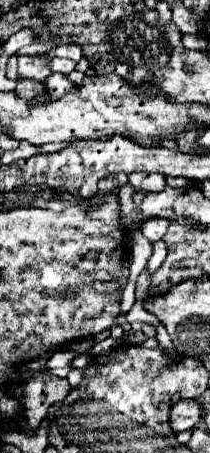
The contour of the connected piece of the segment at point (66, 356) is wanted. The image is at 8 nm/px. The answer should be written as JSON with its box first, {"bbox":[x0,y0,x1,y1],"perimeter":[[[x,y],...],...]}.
{"bbox":[48,349,80,377],"perimeter":[[[68,349],[68,351],[56,351],[50,361],[48,361],[48,367],[52,367],[52,373],[54,375],[60,375],[60,377],[66,377],[70,371],[72,371],[72,359],[78,357],[80,353]]]}

